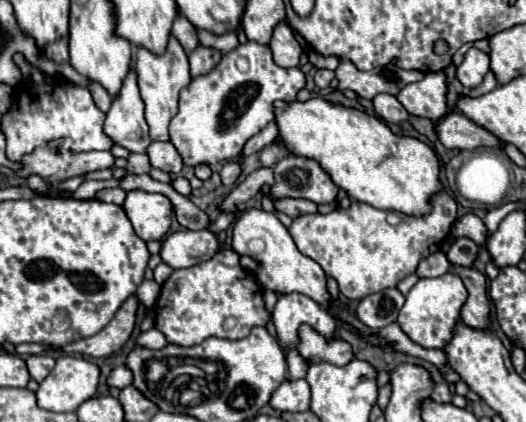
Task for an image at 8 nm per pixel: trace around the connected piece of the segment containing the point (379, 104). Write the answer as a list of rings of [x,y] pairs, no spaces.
[[[377,94],[375,98],[373,98],[373,110],[375,110],[375,114],[381,118],[381,120],[385,120],[387,124],[403,124],[403,122],[407,122],[407,118],[409,118],[409,114],[407,114],[407,110],[401,106],[401,102],[395,98],[395,96],[391,96],[391,94]]]

